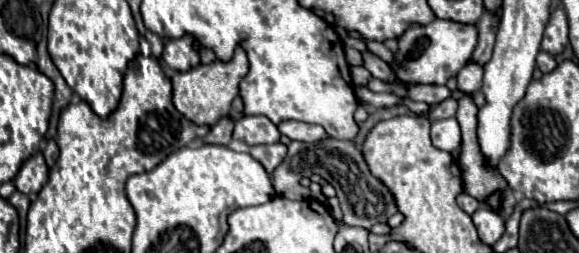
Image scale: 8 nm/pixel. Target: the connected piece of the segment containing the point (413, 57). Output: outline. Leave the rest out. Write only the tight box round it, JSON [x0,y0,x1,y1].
[389,19,477,85]

